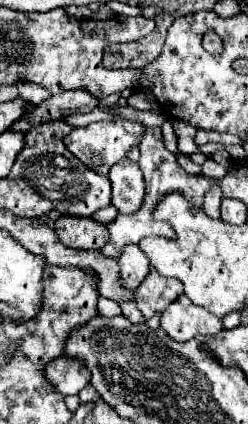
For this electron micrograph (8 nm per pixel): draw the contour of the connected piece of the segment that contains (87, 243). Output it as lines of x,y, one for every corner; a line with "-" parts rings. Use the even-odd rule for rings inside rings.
60,217
54,225
60,241
74,249
102,249
110,239
108,227
94,219

